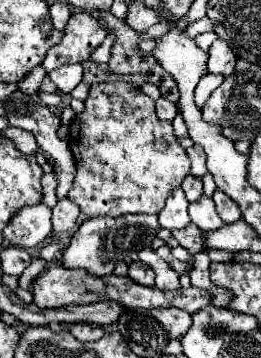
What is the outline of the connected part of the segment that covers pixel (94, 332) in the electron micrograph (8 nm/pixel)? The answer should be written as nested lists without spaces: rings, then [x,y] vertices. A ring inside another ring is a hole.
[[[78,322],[78,324],[72,324],[72,326],[70,326],[70,332],[72,332],[78,340],[88,342],[88,340],[98,340],[98,338],[102,338],[102,336],[106,334],[106,328],[102,328],[102,326],[92,326],[92,324],[88,324],[88,322]]]

